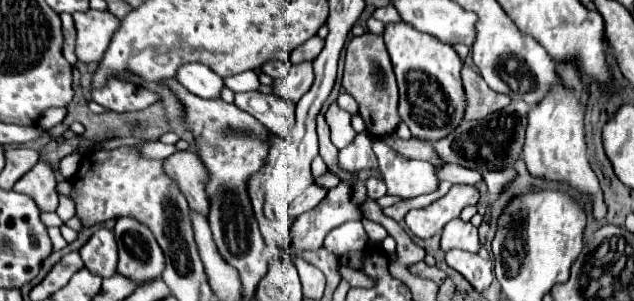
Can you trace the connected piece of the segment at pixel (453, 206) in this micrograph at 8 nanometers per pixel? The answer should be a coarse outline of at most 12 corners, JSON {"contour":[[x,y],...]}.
{"contour":[[453,185],[429,207],[411,209],[405,223],[421,239],[441,233],[465,205],[475,187]]}

